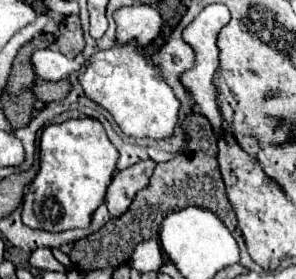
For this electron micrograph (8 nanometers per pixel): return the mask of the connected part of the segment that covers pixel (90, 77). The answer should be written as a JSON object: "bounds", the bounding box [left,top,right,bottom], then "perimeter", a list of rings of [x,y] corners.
{"bounds":[78,42,180,140],"perimeter":[[[134,42],[92,54],[84,72],[78,76],[78,82],[82,84],[84,94],[90,100],[112,114],[126,136],[150,136],[156,140],[172,136],[178,120],[180,102],[176,100],[172,88],[158,78],[156,68],[148,64],[142,54],[136,52]]]}

